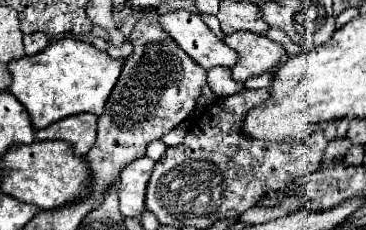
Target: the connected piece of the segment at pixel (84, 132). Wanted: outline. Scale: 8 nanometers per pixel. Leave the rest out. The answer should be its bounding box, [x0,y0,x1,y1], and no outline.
[36,113,98,157]

